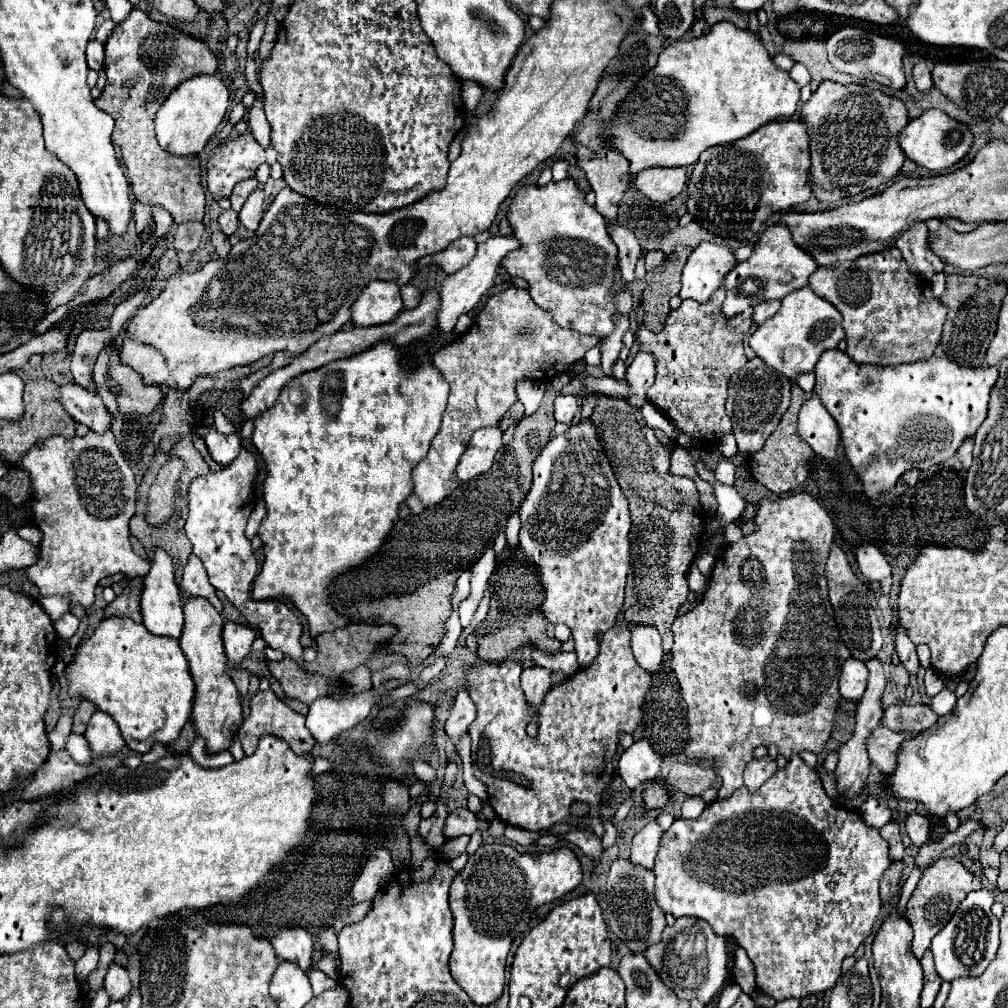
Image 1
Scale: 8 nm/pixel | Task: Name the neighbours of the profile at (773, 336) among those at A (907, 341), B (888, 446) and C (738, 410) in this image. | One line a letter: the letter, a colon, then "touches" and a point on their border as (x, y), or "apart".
A: touches (832, 304)
B: touches (820, 355)
C: touches (774, 368)

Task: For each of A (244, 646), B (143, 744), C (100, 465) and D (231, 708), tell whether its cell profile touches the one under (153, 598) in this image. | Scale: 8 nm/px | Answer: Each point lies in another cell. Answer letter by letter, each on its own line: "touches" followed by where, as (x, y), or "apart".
A: apart
B: touches (158, 635)
C: touches (149, 568)
D: touches (184, 619)

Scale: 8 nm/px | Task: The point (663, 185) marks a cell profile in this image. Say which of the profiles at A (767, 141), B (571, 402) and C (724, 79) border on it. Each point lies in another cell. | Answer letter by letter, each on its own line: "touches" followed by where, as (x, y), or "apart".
A: touches (688, 180)
B: apart
C: touches (660, 167)

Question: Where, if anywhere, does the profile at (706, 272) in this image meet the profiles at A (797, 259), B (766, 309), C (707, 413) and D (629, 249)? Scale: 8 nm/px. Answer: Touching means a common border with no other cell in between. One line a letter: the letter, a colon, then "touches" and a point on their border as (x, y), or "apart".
A: touches (727, 274)
B: apart
C: touches (702, 301)
D: apart

